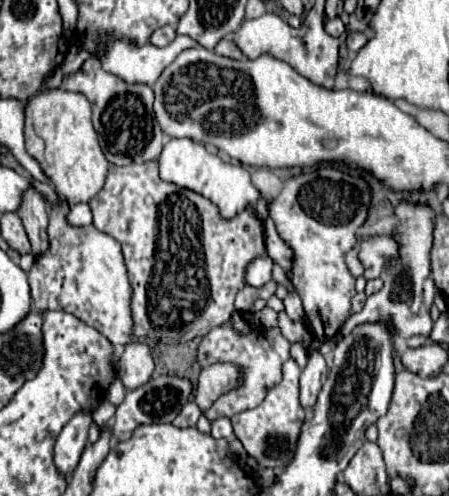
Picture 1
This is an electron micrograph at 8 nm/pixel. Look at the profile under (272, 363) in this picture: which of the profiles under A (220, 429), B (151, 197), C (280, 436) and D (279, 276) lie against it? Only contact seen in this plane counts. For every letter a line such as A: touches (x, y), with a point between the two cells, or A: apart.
A: touches (221, 417)
B: touches (215, 327)
C: touches (266, 392)
D: apart

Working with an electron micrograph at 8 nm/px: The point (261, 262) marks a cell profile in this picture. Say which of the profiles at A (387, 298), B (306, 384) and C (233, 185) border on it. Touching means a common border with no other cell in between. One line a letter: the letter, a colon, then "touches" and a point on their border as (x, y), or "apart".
A: apart
B: apart
C: apart

